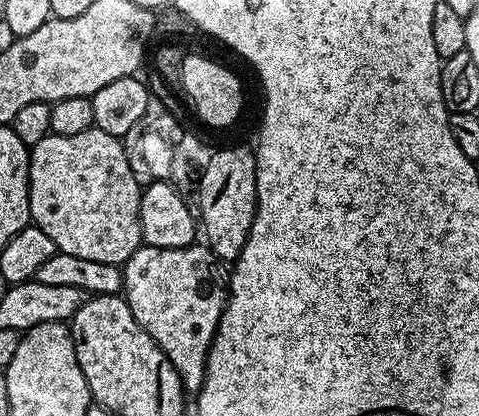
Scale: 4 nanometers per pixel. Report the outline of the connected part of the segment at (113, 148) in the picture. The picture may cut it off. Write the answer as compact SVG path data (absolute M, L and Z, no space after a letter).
M92 126L72 137L48 134L30 148L30 218L33 226L52 237L61 254L84 257L84 261L125 264L138 247L143 246L140 229L140 201L143 188L139 176L132 173L126 156L126 144L119 136Z

